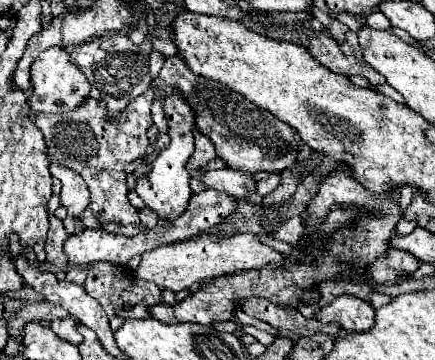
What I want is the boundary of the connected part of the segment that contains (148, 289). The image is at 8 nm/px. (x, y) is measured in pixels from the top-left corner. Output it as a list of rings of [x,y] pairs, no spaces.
[[[92,263],[88,265],[88,277],[86,277],[86,291],[102,305],[102,309],[108,313],[110,317],[110,327],[112,331],[118,331],[120,325],[126,319],[140,319],[140,317],[148,317],[150,307],[158,305],[162,301],[160,289],[154,283],[142,281],[136,277],[136,273],[132,269],[128,269],[126,265],[116,265],[116,263]]]

